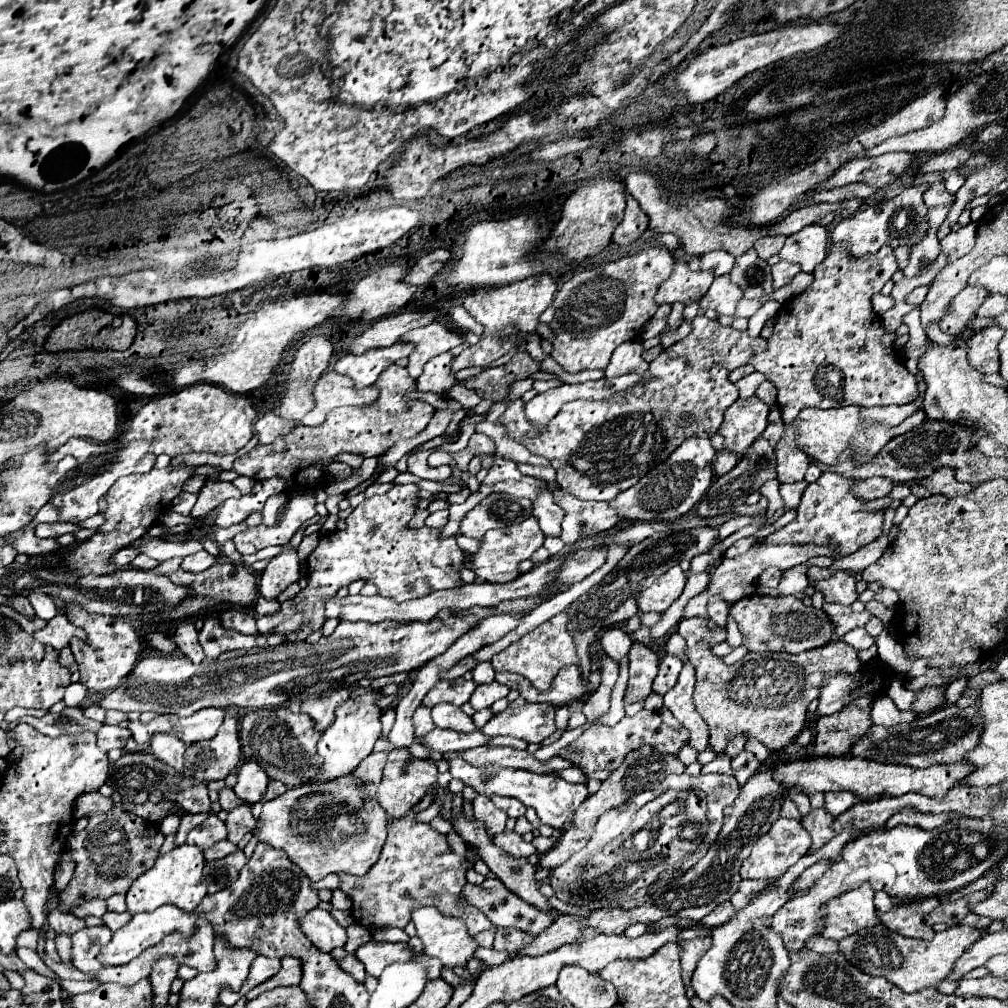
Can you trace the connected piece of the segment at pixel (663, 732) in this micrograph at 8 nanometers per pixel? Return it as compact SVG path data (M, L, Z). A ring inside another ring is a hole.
M642 709L638 715L634 717L624 717L618 725L614 727L606 727L606 725L592 725L588 731L584 731L574 743L570 743L566 749L560 751L560 757L572 759L576 767L582 767L586 771L588 779L598 779L604 781L614 769L618 769L624 761L624 757L632 751L638 749L644 743L650 743L652 747L656 747L660 753L678 753L680 747L688 741L688 731L686 729L672 729L668 725L662 723L658 711L646 711ZM574 749L580 749L580 755L572 755Z

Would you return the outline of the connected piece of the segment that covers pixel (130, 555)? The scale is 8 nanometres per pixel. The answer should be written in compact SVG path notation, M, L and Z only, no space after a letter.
M126 547L126 549L120 549L120 551L116 551L116 555L112 555L112 565L116 565L118 569L124 569L124 567L128 567L130 565L130 561L138 555L140 551L138 549L132 549L132 547Z

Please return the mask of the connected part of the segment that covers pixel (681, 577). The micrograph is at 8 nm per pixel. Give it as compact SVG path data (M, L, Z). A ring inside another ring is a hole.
M680 565L670 567L664 575L660 575L658 581L654 581L640 597L638 607L640 611L658 611L664 613L682 593L686 583L686 575L680 569Z

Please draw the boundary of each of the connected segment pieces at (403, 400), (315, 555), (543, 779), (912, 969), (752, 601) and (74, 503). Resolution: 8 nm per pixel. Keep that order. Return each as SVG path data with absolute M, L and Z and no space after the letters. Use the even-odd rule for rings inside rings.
M390 365L378 377L376 387L380 389L380 399L374 407L366 407L366 409L338 407L328 413L326 421L320 427L302 427L300 425L290 435L278 437L270 445L256 445L252 451L248 451L246 455L240 455L234 461L234 471L238 475L246 475L254 481L280 477L288 483L286 487L290 489L292 487L290 483L294 483L294 479L296 479L294 495L288 495L286 513L284 513L280 525L268 527L266 531L246 531L246 533L236 535L234 543L242 555L252 555L268 545L288 543L292 539L294 531L298 531L298 527L304 521L316 517L316 509L314 509L316 499L314 499L312 491L320 489L318 483L326 475L326 465L332 463L338 453L346 451L346 453L362 455L362 457L380 457L398 439L418 435L428 425L430 417L433 417L435 409L430 404L423 400L406 398L408 391L417 390L416 381L409 376L406 368ZM298 475L300 475L300 479L298 479Z
M396 485L394 489L390 489L384 495L376 495L372 499L366 499L364 503L360 503L350 517L346 519L346 531L336 531L336 533L328 533L320 539L318 547L310 553L308 557L308 587L294 599L294 611L302 611L302 599L326 599L326 595L332 595L330 591L338 591L338 585L330 585L330 579L348 579L358 581L370 581L378 587L378 595L382 597L390 597L398 603L402 601L410 601L410 599L418 599L424 597L432 591L438 589L454 589L464 585L460 579L460 569L464 563L464 551L458 547L456 543L456 535L440 539L438 529L408 529L408 521L412 519L414 511L418 509L418 485Z
M460 757L448 761L450 763L450 773L456 779L462 779L466 785L474 787L476 793L482 795L504 795L504 797L514 797L518 801L522 801L526 807L534 807L540 821L550 825L552 829L566 829L570 827L570 819L574 817L574 811L582 805L582 801L588 797L588 789L584 783L568 783L556 775L538 775L532 771L524 771L524 769L504 769L504 767L472 767L470 763L462 761ZM482 773L492 773L492 779L482 781L480 775Z
M878 923L872 929L866 929L856 935L850 935L848 939L842 939L840 951L846 955L846 959L852 965L862 967L864 973L882 975L888 981L892 981L896 987L900 987L902 991L918 993L926 987L938 987L938 983L950 975L958 957L980 937L982 937L980 929L972 929L968 925L954 925L942 933L936 933L932 941L920 941L920 939L902 937L886 929L882 923Z
M752 593L730 605L728 617L738 623L738 629L744 637L744 645L752 653L802 653L838 639L834 635L834 627L828 615L822 609L806 607L798 597L768 597Z
M68 439L68 443L62 449L56 449L48 459L50 465L56 465L66 455L76 457L76 467L66 473L58 485L54 487L50 503L58 509L60 521L80 523L92 515L98 513L98 499L106 495L106 491L124 475L132 473L148 473L154 467L154 455L150 453L152 441L132 441L122 447L114 443L94 443L88 439Z

